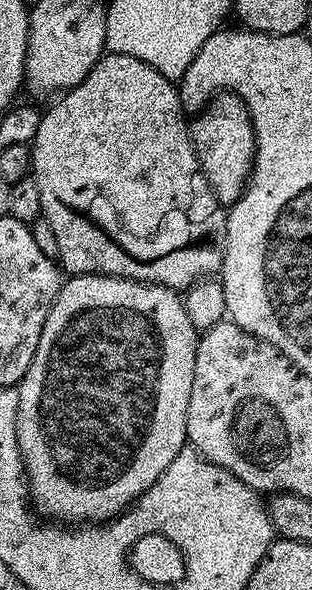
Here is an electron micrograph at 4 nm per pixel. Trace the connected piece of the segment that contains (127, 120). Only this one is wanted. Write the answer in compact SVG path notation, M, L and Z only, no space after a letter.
M106 52L78 85L62 92L54 101L57 102L49 110L46 108L42 112L39 131L35 131L35 139L31 142L33 155L31 175L39 183L43 220L51 223L51 231L55 231L55 240L59 242L60 268L69 275L102 273L105 277L126 277L128 281L147 281L150 285L165 285L168 289L178 291L184 291L195 282L216 274L225 261L227 209L217 201L197 161L190 137L190 122L187 120L185 108L181 106L178 86L168 81L159 71L155 71L155 67L143 63L143 59L135 59L122 53Z

